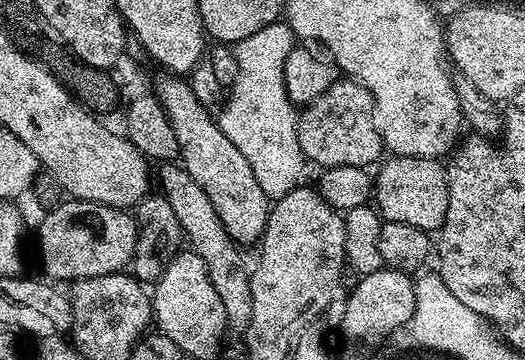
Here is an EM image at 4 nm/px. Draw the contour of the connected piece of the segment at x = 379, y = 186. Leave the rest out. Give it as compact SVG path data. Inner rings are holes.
M395 155L389 159L377 169L378 176L376 172L372 180L372 200L378 215L383 221L408 222L408 226L416 226L431 234L437 233L448 214L445 167L437 159Z

